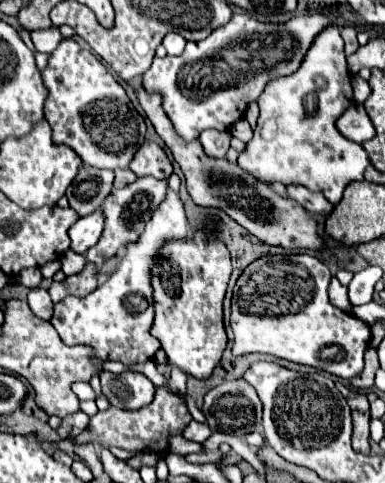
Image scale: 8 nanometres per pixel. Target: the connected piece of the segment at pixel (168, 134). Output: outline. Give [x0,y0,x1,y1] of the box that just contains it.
[134,81,326,251]

